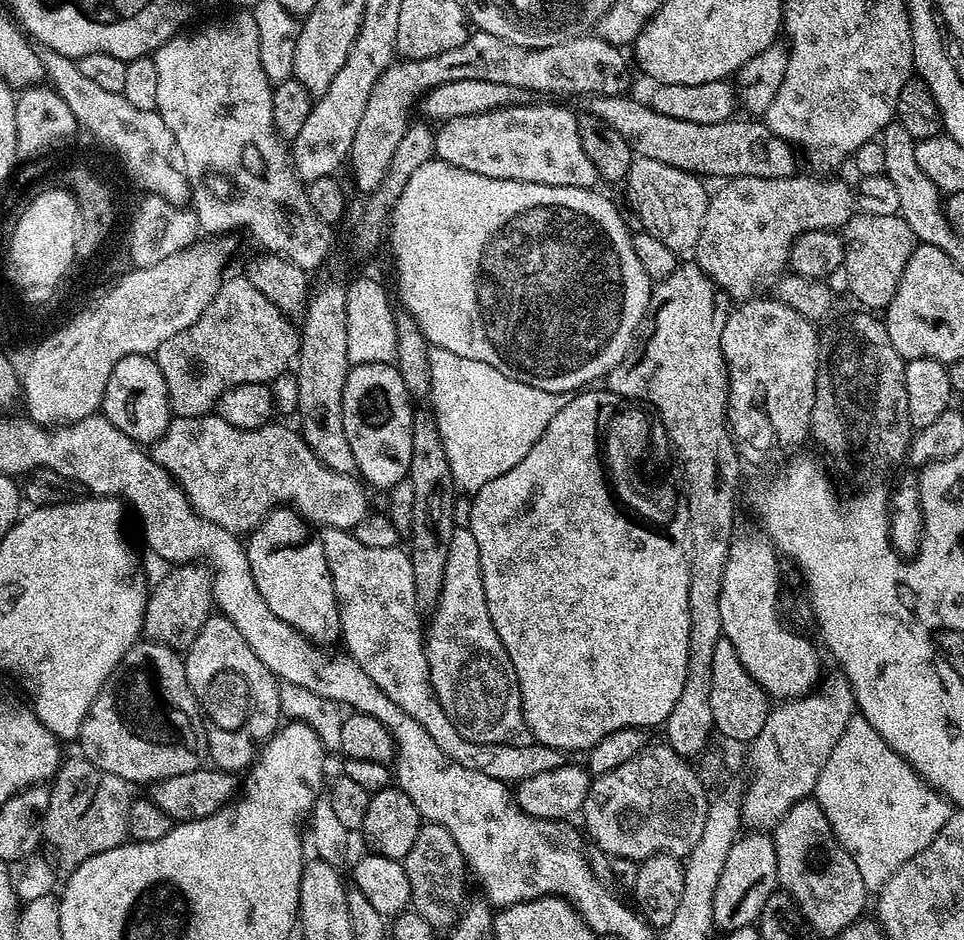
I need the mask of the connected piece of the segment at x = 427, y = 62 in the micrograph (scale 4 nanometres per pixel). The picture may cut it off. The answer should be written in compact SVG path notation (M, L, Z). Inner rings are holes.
M476 30L462 46L446 50L443 54L426 59L395 61L374 84L351 144L348 166L352 168L354 182L362 192L360 194L369 196L381 184L382 178L388 173L395 147L401 142L410 123L408 110L423 99L429 88L459 79L477 78L500 85L518 86L534 94L625 95L629 91L630 74L621 52L617 45L594 34L578 36L576 40L555 46L526 48Z

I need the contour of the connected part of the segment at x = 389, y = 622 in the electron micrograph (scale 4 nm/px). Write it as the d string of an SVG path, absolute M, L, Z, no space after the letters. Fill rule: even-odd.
M324 528L323 531L319 533L320 541L322 542L322 550L326 554L326 566L330 566L330 578L334 582L334 594L336 595L336 601L338 602L338 610L340 611L340 634L342 637L343 647L346 649L349 656L355 658L358 662L358 666L362 666L362 670L366 670L366 674L370 674L370 682L374 682L374 686L378 686L378 690L382 690L382 694L386 694L386 698L390 698L390 702L394 702L394 706L398 706L402 710L406 710L406 714L410 714L410 718L414 718L414 722L418 722L418 726L422 726L422 730L426 730L426 734L430 734L430 738L434 738L435 744L438 745L438 750L442 750L442 754L446 754L446 758L454 758L454 762L458 762L462 766L467 766L469 770L478 770L482 774L486 774L490 778L498 778L499 780L503 780L505 782L519 782L521 780L525 780L526 778L534 778L534 774L542 774L545 770L554 770L558 766L562 766L566 763L565 753L559 752L556 748L551 748L550 746L546 746L545 744L537 744L535 742L530 744L475 744L474 742L470 742L464 737L464 735L460 732L460 729L456 727L456 724L452 721L451 718L446 714L446 710L442 710L442 702L438 702L438 698L436 697L436 691L434 690L434 686L432 685L432 679L430 678L430 674L428 673L428 650L426 647L426 632L422 627L422 620L420 624L420 616L422 616L421 609L416 606L416 595L414 594L414 566L412 565L411 555L407 551L403 552L403 547L397 546L394 548L387 548L386 550L374 550L374 546L362 546L362 542L358 542L358 538L353 534L349 529L346 528Z

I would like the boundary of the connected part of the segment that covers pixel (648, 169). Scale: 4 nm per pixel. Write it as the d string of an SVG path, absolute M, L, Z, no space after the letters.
M650 158L633 159L626 187L636 212L640 215L639 227L654 234L658 242L670 246L677 254L691 253L702 234L702 222L706 222L706 210L710 199L709 189L704 189L705 181L694 172L684 172L664 162Z

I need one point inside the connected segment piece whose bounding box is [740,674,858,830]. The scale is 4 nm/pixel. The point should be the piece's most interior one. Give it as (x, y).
(787, 755)

